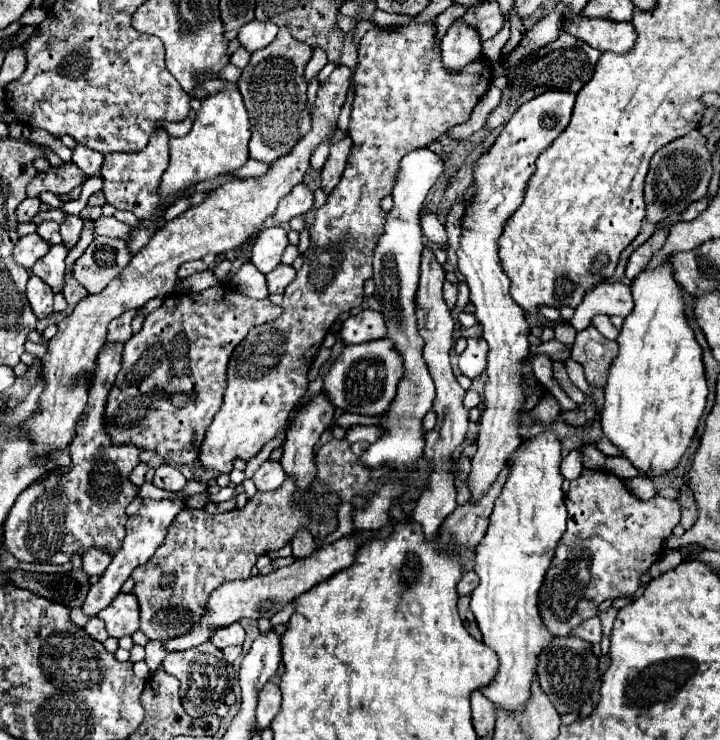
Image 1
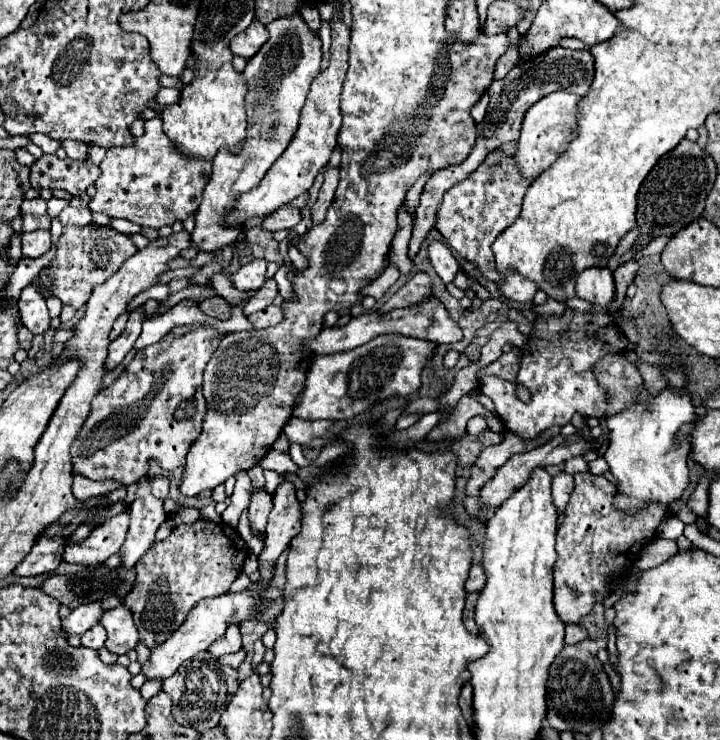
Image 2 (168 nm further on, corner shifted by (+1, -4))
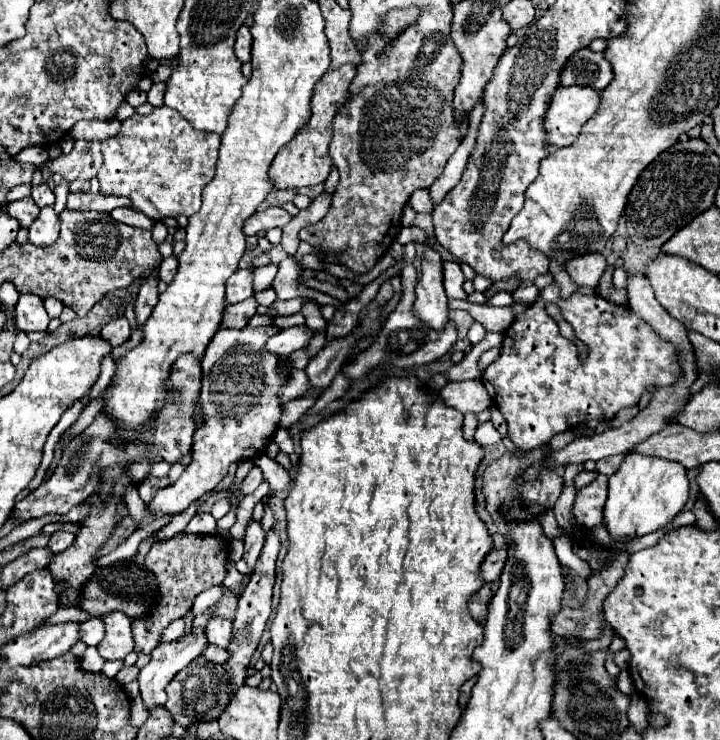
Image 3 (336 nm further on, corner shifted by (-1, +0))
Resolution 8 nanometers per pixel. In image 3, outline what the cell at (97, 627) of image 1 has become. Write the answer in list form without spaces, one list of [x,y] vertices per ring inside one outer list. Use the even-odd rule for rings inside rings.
[[[91,618],[87,622],[81,624],[81,640],[87,644],[87,646],[97,646],[103,636],[105,636],[105,628],[103,628],[103,620],[101,618]]]

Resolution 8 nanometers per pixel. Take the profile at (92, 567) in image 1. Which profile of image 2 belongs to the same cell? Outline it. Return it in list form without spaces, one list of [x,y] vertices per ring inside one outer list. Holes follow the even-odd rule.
[[[121,512],[103,524],[95,526],[95,530],[81,542],[67,544],[61,552],[61,558],[71,564],[97,566],[103,564],[111,554],[119,552],[129,528],[129,514]]]

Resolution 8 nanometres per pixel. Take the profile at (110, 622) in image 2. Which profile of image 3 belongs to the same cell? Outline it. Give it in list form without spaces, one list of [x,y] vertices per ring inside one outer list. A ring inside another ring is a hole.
[[[109,612],[105,618],[105,638],[99,642],[97,650],[105,660],[123,660],[133,652],[131,620],[123,612]]]

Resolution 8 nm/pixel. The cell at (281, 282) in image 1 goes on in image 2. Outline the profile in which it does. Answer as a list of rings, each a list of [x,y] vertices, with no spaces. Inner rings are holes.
[[[271,278],[271,280],[267,280],[267,282],[263,284],[263,288],[259,288],[257,294],[243,306],[243,314],[245,314],[245,316],[251,316],[251,314],[255,314],[255,312],[267,308],[267,306],[273,302],[275,296],[277,296],[277,284],[275,284],[275,280]]]

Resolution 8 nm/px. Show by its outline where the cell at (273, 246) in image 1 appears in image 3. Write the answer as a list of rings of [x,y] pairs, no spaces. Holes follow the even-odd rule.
[[[239,268],[229,280],[227,280],[227,304],[241,302],[245,298],[253,296],[253,268]]]

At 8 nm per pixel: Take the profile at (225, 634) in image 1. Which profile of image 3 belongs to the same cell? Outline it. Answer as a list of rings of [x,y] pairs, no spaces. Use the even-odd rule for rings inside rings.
[[[215,616],[209,620],[205,634],[209,638],[209,644],[215,644],[219,648],[227,648],[231,644],[231,638],[233,638],[233,622]]]

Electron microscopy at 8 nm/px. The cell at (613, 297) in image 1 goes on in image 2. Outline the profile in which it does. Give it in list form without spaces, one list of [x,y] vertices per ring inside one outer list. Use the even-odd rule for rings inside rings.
[[[587,268],[575,280],[575,292],[579,298],[607,308],[615,298],[613,272],[609,268]]]

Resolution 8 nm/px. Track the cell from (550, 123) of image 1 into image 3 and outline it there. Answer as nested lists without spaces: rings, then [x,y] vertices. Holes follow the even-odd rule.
[[[589,86],[557,88],[545,112],[547,146],[551,150],[571,146],[583,124],[595,114],[599,106],[599,92]]]

